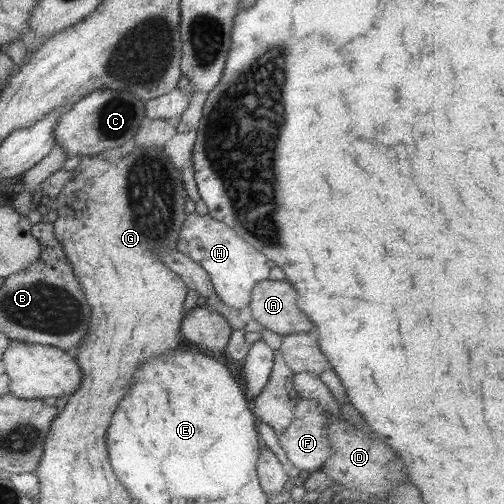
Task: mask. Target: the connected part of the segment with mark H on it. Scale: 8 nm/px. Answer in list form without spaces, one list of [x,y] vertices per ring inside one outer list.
[[[196,212],[187,214],[181,229],[177,250],[190,256],[208,273],[222,302],[233,309],[250,306],[254,285],[268,279],[270,274],[271,268],[266,266],[267,258],[264,258],[264,254],[258,254],[250,244],[237,236],[234,229],[208,214],[203,216]]]

